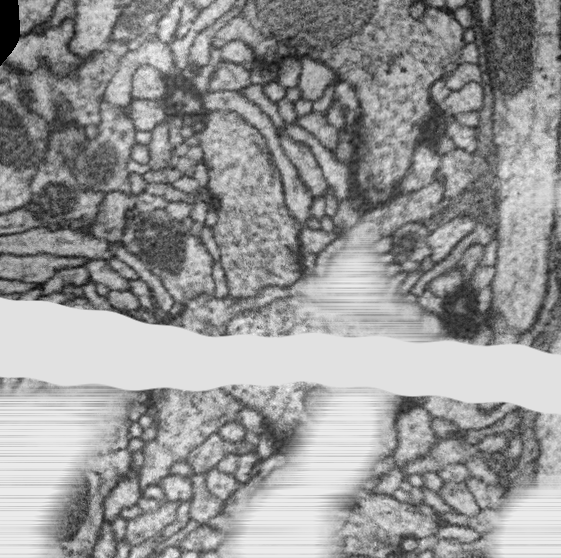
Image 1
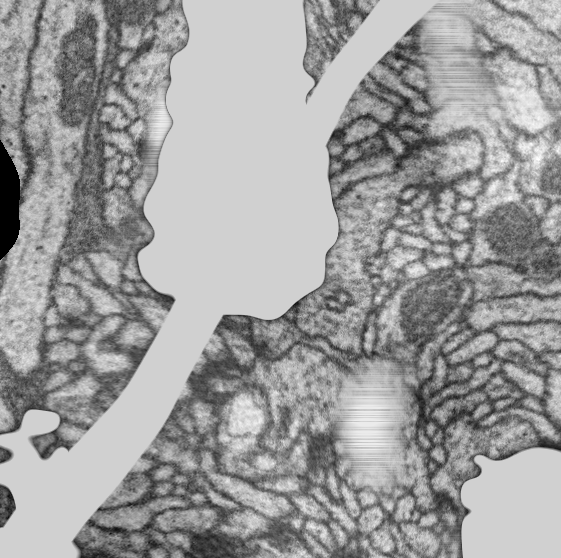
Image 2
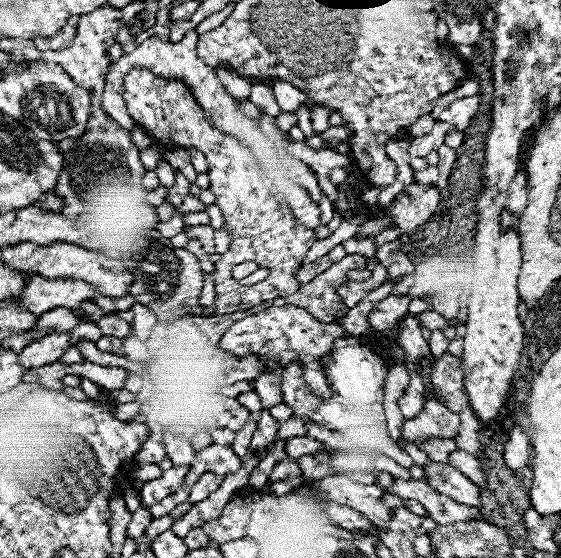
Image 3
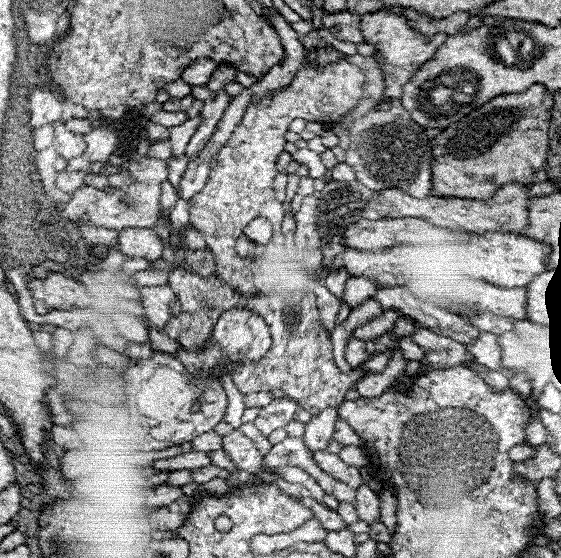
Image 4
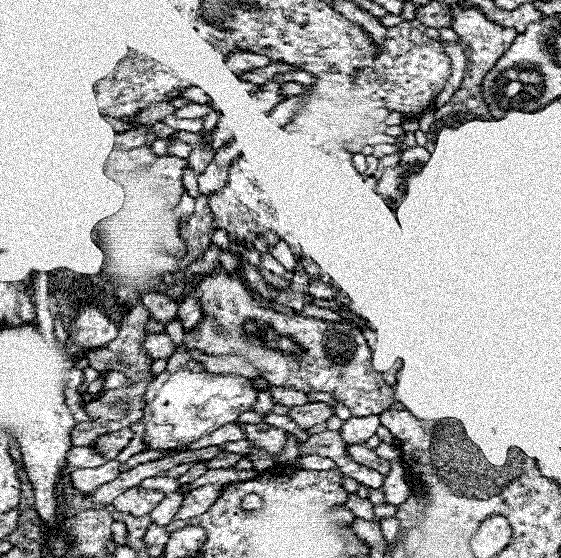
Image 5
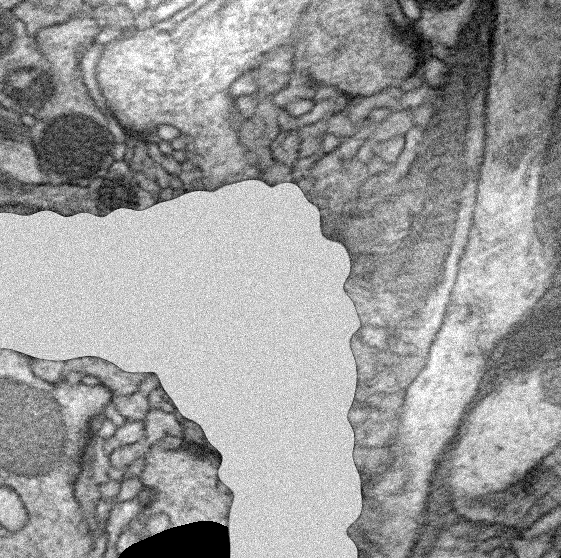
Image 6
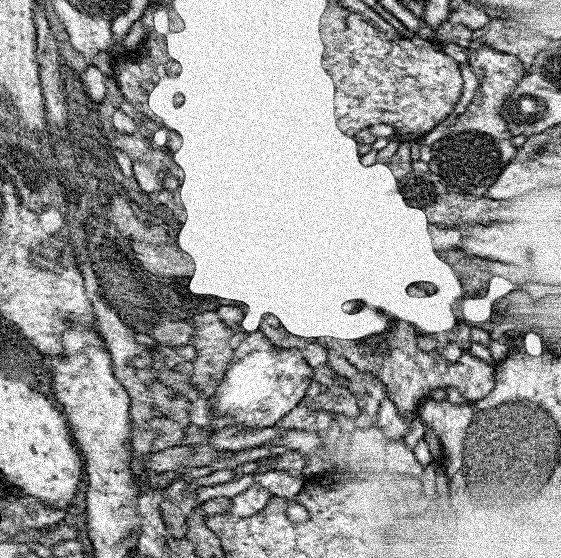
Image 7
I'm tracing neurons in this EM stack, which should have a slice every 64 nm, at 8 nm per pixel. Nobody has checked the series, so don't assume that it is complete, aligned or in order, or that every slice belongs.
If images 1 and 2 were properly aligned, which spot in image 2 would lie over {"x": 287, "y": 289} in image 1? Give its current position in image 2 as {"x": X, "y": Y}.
{"x": 307, "y": 340}

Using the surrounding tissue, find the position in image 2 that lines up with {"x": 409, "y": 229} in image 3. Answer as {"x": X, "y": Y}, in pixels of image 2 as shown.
{"x": 132, "y": 236}

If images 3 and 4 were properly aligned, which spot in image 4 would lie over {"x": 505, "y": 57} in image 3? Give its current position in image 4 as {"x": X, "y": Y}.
{"x": 8, "y": 47}

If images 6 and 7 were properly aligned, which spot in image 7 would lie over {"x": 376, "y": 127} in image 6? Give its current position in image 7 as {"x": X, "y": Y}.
{"x": 159, "y": 158}

